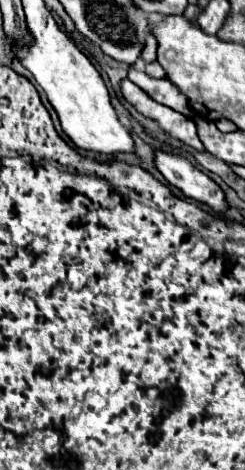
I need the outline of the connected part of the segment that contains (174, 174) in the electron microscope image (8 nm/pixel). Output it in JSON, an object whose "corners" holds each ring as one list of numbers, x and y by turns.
{"corners":[[154,149,154,165,164,175,164,179,178,187,186,197,194,201,202,201,210,205,214,211,224,215,226,211,226,199,222,189,200,169,196,169,188,159,178,157,168,151]]}

